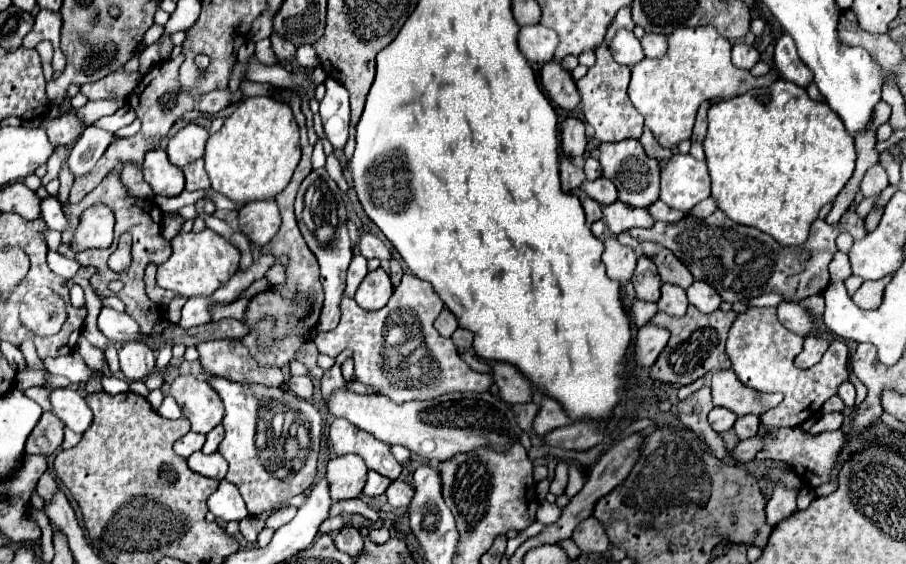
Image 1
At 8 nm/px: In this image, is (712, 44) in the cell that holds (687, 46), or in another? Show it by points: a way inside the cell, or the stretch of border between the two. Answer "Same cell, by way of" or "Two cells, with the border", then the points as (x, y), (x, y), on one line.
Same cell, by way of (698, 41)

